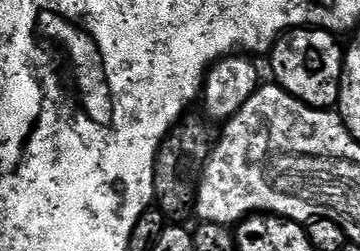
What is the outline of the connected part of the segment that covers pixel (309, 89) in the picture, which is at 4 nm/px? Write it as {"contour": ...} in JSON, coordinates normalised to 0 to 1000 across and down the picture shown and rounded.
{"contour":[[[817,112],[772,155],[747,219],[761,327],[856,426],[911,438],[936,410],[956,283],[956,183],[903,112]]]}

